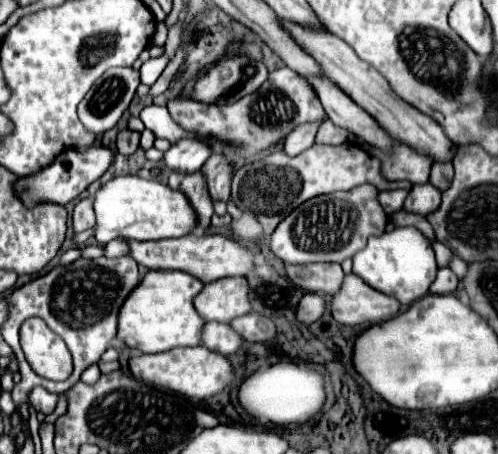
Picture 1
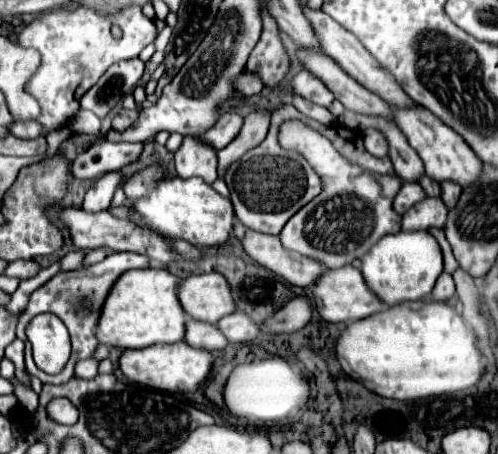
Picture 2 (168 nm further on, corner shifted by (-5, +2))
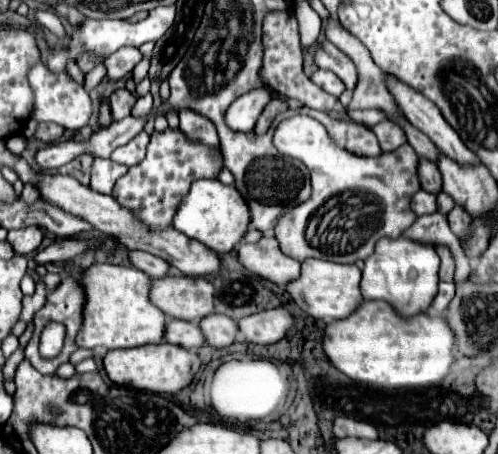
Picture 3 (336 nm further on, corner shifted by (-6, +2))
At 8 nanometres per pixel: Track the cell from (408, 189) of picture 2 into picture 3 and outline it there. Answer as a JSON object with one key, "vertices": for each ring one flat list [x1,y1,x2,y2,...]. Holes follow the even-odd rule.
{"vertices":[[418,191,418,193,414,195,412,209,416,211,416,215,430,215,430,213,436,213,436,197,434,197,432,193]]}

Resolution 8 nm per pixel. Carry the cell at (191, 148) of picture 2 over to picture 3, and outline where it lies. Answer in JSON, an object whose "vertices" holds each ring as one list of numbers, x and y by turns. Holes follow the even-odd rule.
{"vertices":[[192,109,180,111,180,129,190,139,198,139,202,143,208,143,210,147,216,147,216,143,218,143,218,133,216,133,214,123,208,117,204,117]]}

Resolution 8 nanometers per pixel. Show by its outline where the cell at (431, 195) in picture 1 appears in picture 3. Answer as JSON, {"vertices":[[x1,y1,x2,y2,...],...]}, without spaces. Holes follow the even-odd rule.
{"vertices":[[432,213,426,217,418,217,410,229,402,235,410,241,422,243,422,245,444,245,450,249,454,261,456,261,456,283,464,281,470,275,470,259,464,255,462,245,458,243,458,237,448,227,448,219,440,213]]}

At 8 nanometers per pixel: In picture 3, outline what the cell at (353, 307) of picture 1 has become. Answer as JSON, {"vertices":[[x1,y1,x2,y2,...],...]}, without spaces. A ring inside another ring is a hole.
{"vertices":[[306,259,302,261,302,271,298,279,286,285,286,291,294,299,294,303,314,319,334,321,344,319,362,303,362,295,358,291,358,267,356,265,340,265,322,259]]}

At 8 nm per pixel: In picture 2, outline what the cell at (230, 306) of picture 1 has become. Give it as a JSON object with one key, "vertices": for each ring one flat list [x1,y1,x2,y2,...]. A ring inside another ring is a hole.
{"vertices":[[203,273,183,279,179,297,187,315,197,321,217,323,237,309,229,281,221,273]]}

